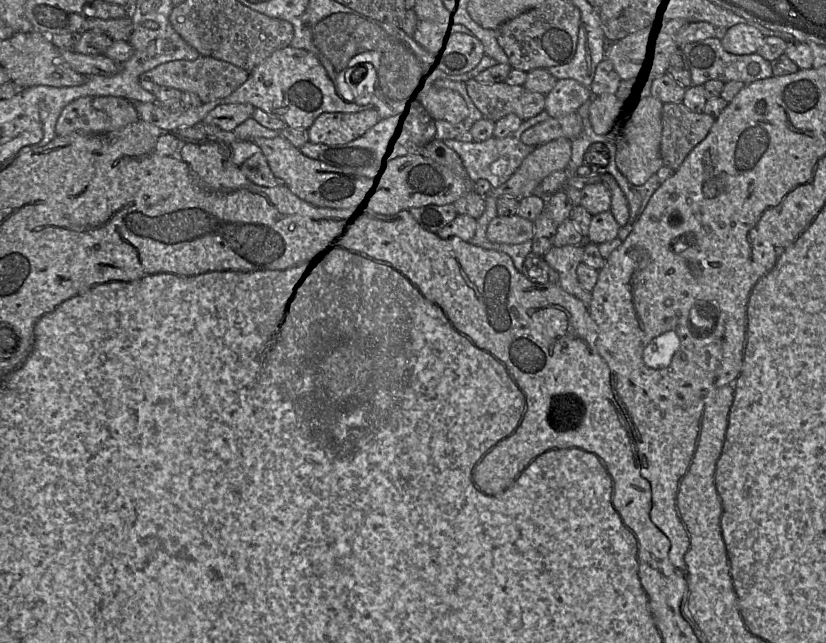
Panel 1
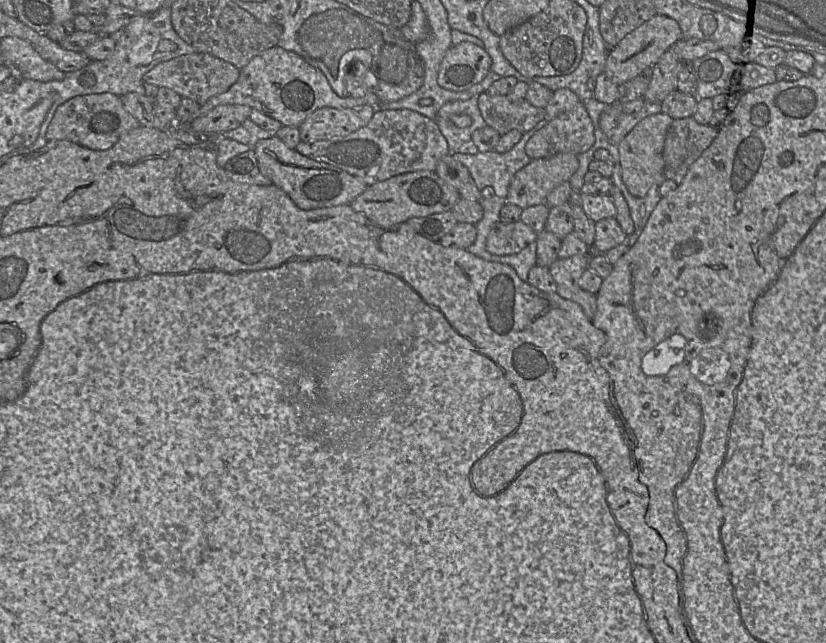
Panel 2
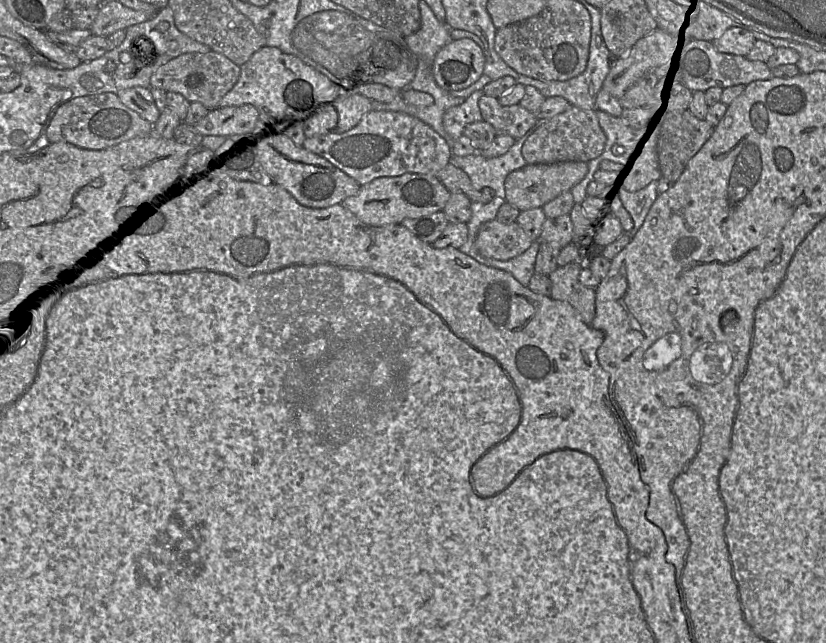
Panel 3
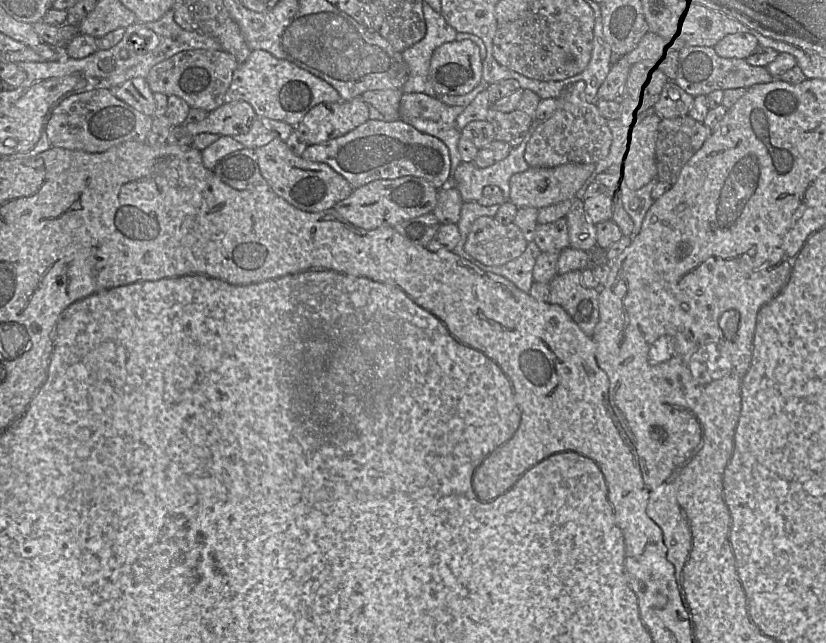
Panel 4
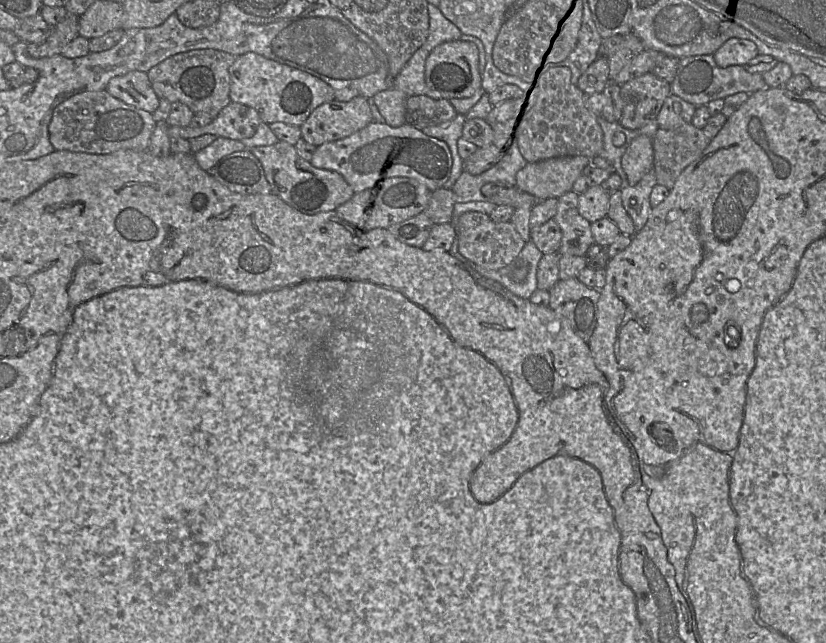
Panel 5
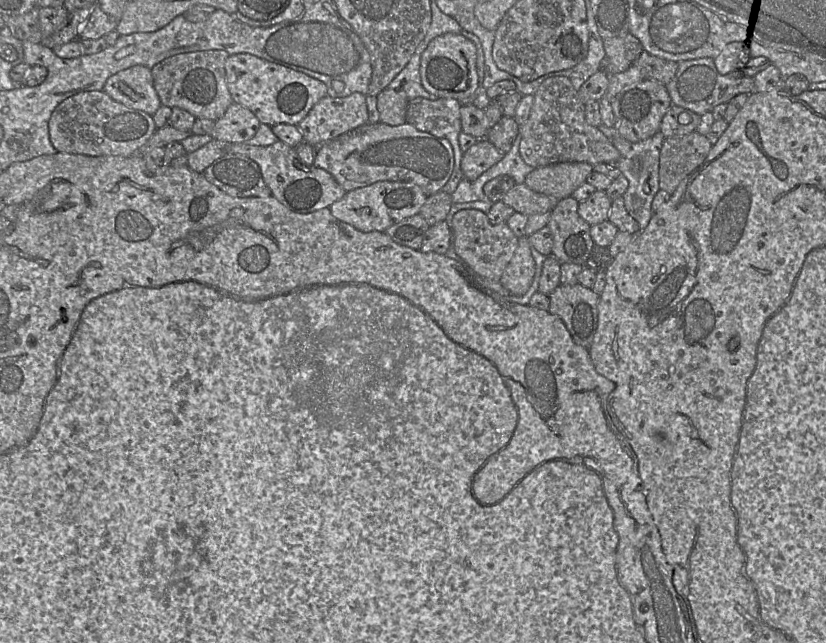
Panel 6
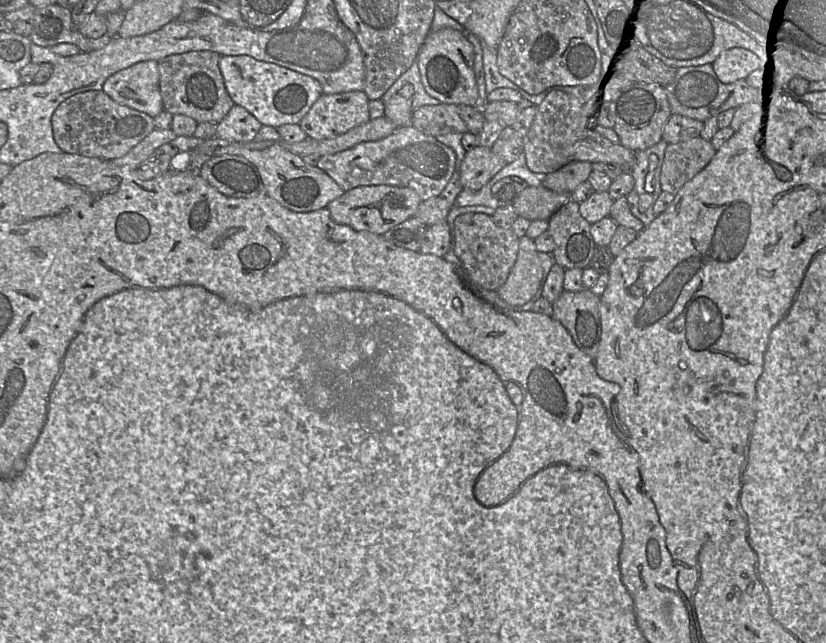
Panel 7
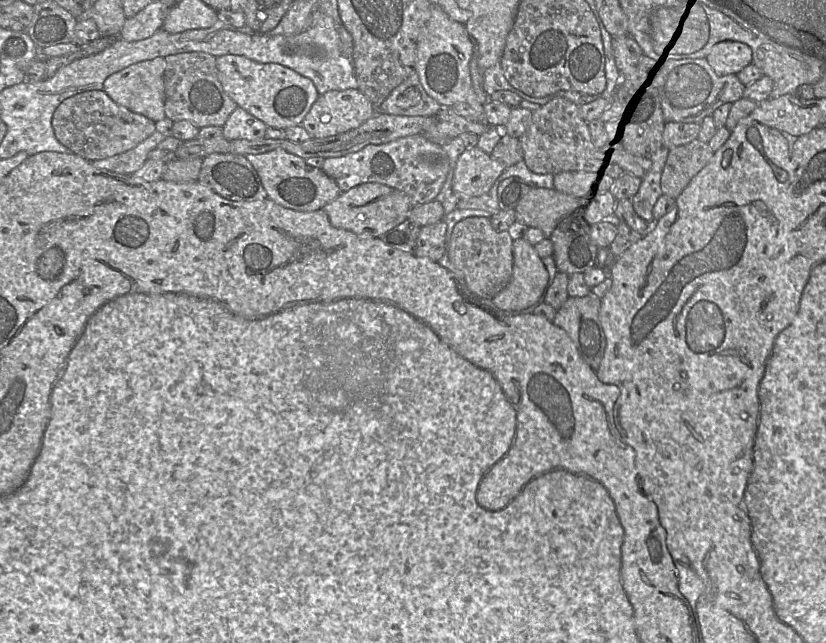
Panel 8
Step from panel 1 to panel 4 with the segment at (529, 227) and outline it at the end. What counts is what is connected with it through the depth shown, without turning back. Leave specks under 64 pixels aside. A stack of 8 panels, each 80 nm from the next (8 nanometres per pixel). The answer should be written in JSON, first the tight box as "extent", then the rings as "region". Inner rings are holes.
{"extent":[464,216,528,266],"region":[[[481,216],[471,225],[464,250],[486,266],[501,266],[517,259],[528,242],[515,223],[507,225]]]}

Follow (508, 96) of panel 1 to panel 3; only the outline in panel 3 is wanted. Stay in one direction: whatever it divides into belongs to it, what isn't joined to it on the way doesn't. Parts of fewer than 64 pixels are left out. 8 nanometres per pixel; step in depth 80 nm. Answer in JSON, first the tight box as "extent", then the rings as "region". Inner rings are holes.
{"extent":[478,94,538,140],"region":[[[485,94],[478,105],[483,121],[494,128],[496,135],[508,135],[517,140],[525,136],[538,121],[537,115],[520,104],[502,106],[497,98]]]}

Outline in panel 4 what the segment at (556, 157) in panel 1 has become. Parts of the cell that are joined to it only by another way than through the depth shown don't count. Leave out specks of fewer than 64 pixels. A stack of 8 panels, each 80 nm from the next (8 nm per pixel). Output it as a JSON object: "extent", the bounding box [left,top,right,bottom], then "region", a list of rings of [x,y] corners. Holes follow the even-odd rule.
{"extent":[509,163,595,207],"region":[[[568,163],[557,167],[533,168],[511,176],[509,180],[509,202],[520,207],[544,207],[557,204],[564,200],[572,201],[595,172],[595,164]]]}

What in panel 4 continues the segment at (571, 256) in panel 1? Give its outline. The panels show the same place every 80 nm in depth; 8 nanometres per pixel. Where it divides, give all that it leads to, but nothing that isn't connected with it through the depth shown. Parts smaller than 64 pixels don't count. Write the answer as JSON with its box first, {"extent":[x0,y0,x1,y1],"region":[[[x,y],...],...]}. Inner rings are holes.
{"extent":[549,271,599,338],"region":[[[581,271],[557,274],[549,286],[549,303],[562,307],[578,327],[592,338],[599,320],[599,289],[584,287]]]}

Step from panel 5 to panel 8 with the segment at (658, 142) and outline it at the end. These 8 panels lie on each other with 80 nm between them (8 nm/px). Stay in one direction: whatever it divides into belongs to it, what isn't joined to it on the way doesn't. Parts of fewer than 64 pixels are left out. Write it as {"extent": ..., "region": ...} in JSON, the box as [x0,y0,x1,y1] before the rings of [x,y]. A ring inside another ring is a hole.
{"extent":[662,139,713,199],"region":[[[696,139],[669,149],[662,170],[662,193],[676,199],[713,156],[708,143]]]}

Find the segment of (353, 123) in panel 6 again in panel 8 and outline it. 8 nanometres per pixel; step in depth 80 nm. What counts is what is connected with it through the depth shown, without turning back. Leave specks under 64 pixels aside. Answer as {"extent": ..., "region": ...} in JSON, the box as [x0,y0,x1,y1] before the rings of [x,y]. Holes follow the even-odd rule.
{"extent":[301,88,374,138],"region":[[[358,88],[319,94],[301,125],[312,138],[353,130],[374,116],[374,104]]]}

